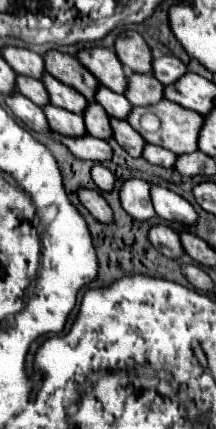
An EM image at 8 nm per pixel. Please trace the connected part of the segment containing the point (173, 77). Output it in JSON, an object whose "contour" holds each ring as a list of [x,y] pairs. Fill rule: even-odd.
{"contour":[[[175,56],[155,58],[153,60],[153,70],[155,70],[155,78],[161,80],[161,84],[165,84],[165,86],[177,82],[183,74],[187,74],[187,66]]]}

